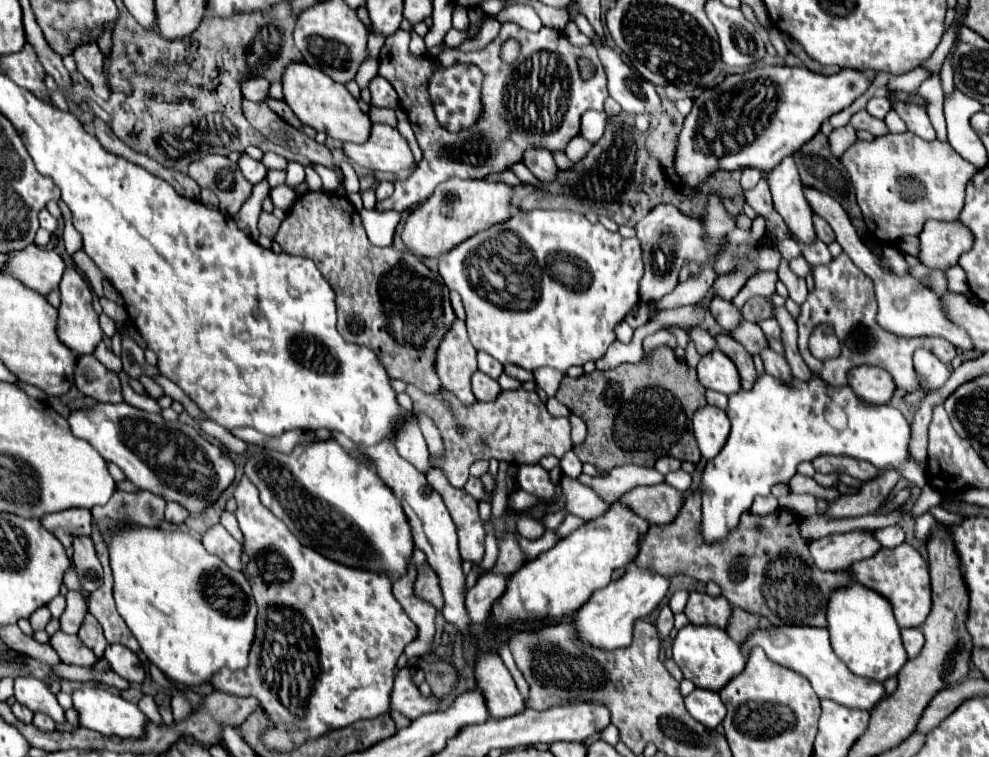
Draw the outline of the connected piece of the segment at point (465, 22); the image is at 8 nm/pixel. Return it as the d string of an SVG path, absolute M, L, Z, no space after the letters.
M456 5L452 15L452 26L455 29L463 30L469 27L468 9Z

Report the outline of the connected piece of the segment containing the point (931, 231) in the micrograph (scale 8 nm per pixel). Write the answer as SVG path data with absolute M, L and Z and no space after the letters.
M927 221L921 235L919 259L937 269L955 265L959 255L969 251L973 245L971 231L959 221Z

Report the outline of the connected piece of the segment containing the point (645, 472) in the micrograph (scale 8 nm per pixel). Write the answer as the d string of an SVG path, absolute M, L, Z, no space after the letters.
M631 463L613 469L607 477L589 477L589 475L581 474L577 480L583 484L591 485L609 503L613 503L625 491L629 491L637 485L655 485L655 483L665 481L663 475L655 467L643 469L643 467L631 465Z

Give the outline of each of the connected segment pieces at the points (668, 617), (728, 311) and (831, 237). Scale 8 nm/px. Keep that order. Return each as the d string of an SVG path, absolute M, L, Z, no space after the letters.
M663 605L661 607L661 613L659 613L659 619L657 619L657 629L659 629L659 637L667 637L669 631L673 629L673 611L669 605Z
M715 297L715 299L711 301L709 311L711 311L711 315L717 319L717 323L719 323L725 331L735 329L735 325L739 325L739 323L743 321L741 311L739 311L731 301L725 301L725 299L719 299L719 297Z
M813 215L813 225L815 225L817 239L821 239L821 241L825 241L825 243L835 241L835 233L833 233L831 225L829 225L825 219L821 219L819 215Z

